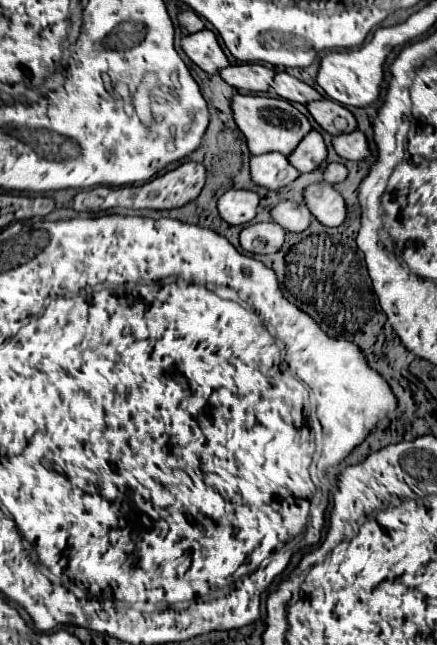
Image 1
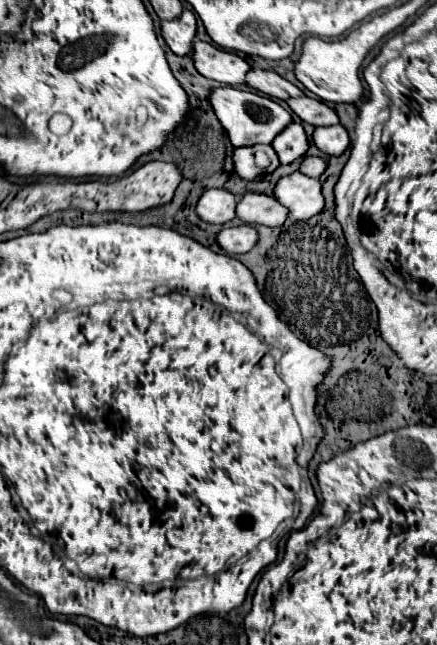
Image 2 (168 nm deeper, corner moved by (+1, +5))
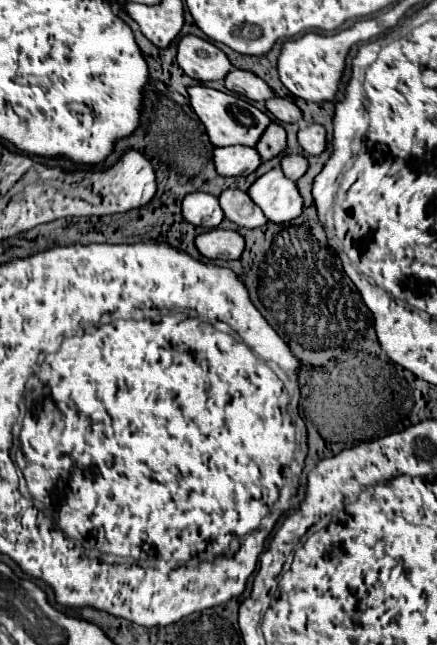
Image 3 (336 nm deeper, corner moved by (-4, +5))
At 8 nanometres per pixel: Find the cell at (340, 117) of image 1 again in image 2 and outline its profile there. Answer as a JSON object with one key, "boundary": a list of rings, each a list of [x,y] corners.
{"boundary":[[[301,96],[301,98],[287,100],[287,104],[301,120],[305,120],[305,122],[309,122],[313,126],[333,126],[333,124],[339,124],[337,112],[333,108],[329,108],[319,98]]]}

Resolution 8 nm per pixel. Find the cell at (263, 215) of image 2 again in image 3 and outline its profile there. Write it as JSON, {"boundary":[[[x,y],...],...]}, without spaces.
{"boundary":[[[224,190],[218,196],[218,202],[224,218],[240,228],[258,228],[268,222],[266,216],[262,216],[262,210],[256,204],[250,204],[250,198],[242,190]]]}

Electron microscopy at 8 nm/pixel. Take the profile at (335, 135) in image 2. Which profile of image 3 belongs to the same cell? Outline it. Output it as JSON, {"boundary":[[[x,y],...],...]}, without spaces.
{"boundary":[[[320,124],[302,126],[298,130],[298,142],[306,154],[312,154],[312,156],[322,154],[326,148],[326,132]]]}

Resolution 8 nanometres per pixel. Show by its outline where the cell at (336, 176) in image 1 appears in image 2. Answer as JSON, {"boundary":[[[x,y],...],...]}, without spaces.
{"boundary":[[[305,156],[305,160],[303,160],[299,172],[307,174],[307,176],[313,176],[313,178],[319,178],[321,172],[325,172],[325,170],[327,170],[327,162],[325,162],[323,158],[311,158],[311,156]]]}

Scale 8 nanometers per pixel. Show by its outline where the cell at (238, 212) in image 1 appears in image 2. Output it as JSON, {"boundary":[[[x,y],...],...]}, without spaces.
{"boundary":[[[213,188],[209,192],[205,192],[205,196],[201,196],[201,200],[197,202],[197,214],[211,224],[225,224],[229,220],[233,220],[237,214],[237,202],[239,198],[225,190],[225,188]]]}

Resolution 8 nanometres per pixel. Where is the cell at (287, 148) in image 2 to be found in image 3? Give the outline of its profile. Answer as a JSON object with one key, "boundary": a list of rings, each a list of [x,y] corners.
{"boundary":[[[268,124],[268,128],[264,130],[264,134],[260,136],[260,140],[256,142],[256,152],[262,156],[262,160],[270,160],[274,156],[278,156],[284,148],[286,148],[286,132],[280,124]]]}

